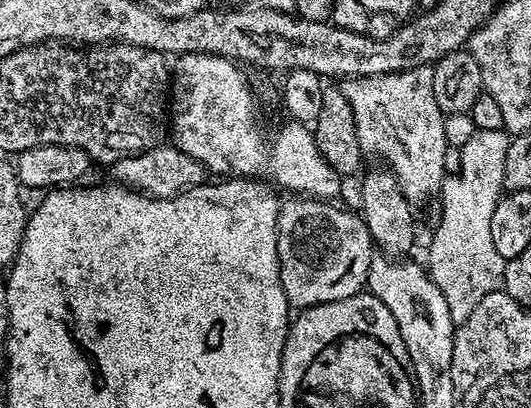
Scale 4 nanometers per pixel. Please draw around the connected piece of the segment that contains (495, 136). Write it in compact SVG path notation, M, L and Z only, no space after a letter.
M504 128L475 130L459 149L461 157L455 174L446 175L440 189L441 221L429 244L427 271L447 298L454 325L461 324L483 297L501 288L505 262L491 243L491 210L503 194L507 150L511 136Z

